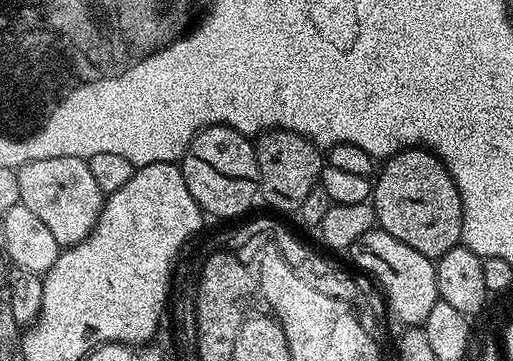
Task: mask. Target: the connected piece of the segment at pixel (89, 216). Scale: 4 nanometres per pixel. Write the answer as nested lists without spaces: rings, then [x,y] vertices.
[[[78,156],[42,158],[26,162],[16,169],[18,194],[24,204],[54,234],[54,242],[71,246],[82,242],[92,233],[101,210],[104,209],[106,193],[98,190],[98,182],[90,174],[87,159]]]

